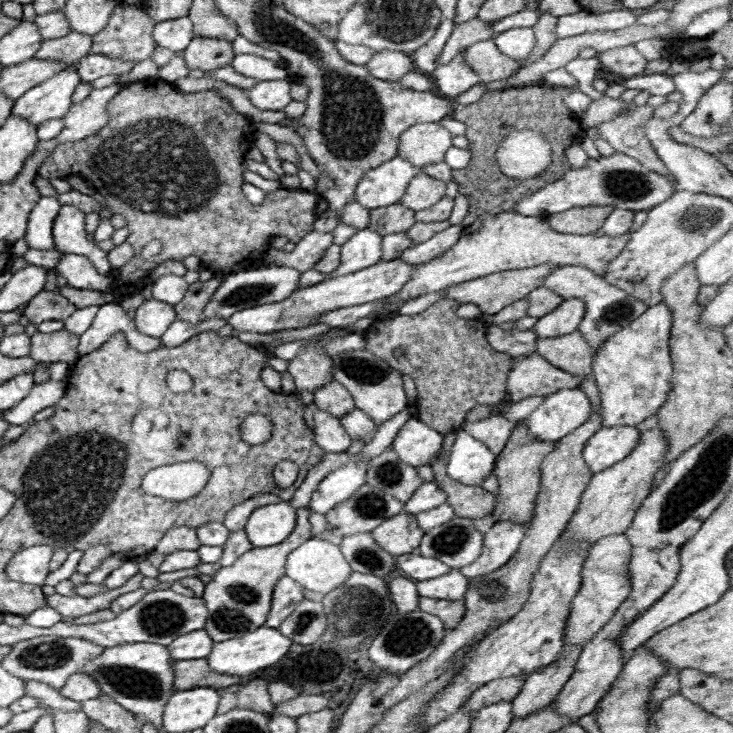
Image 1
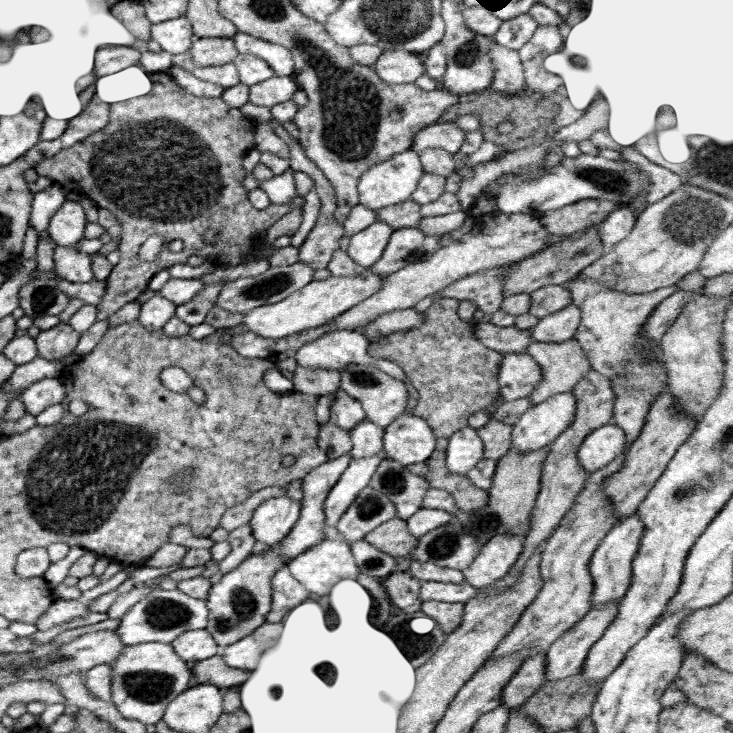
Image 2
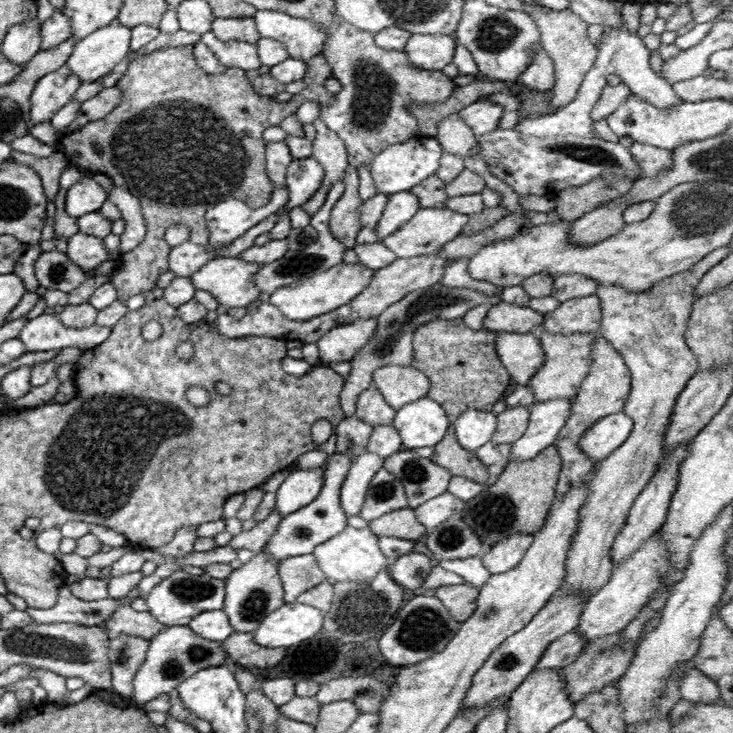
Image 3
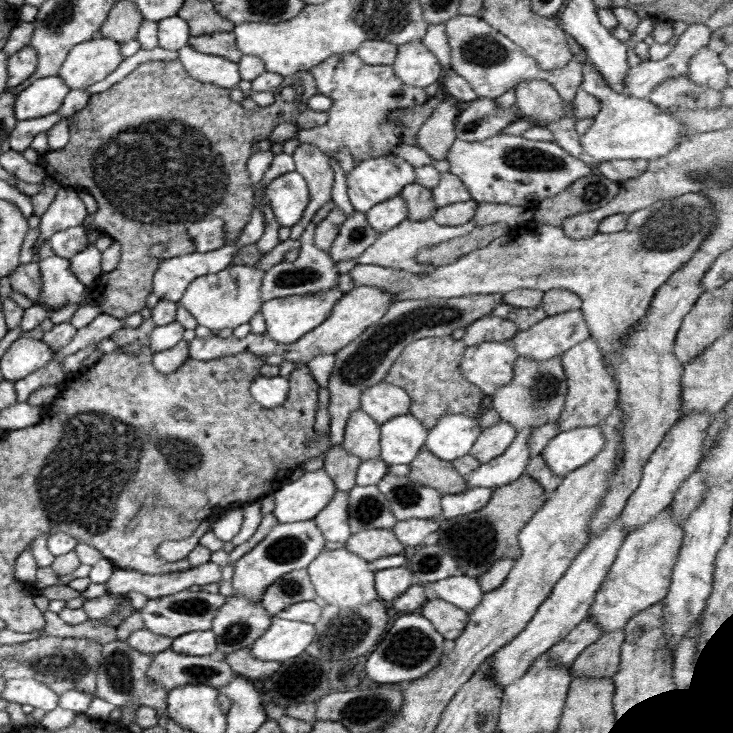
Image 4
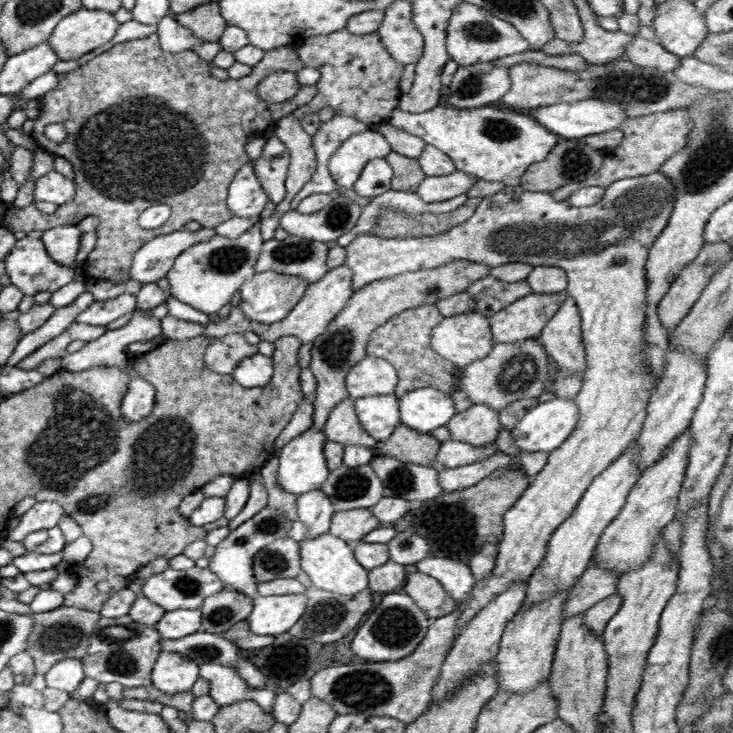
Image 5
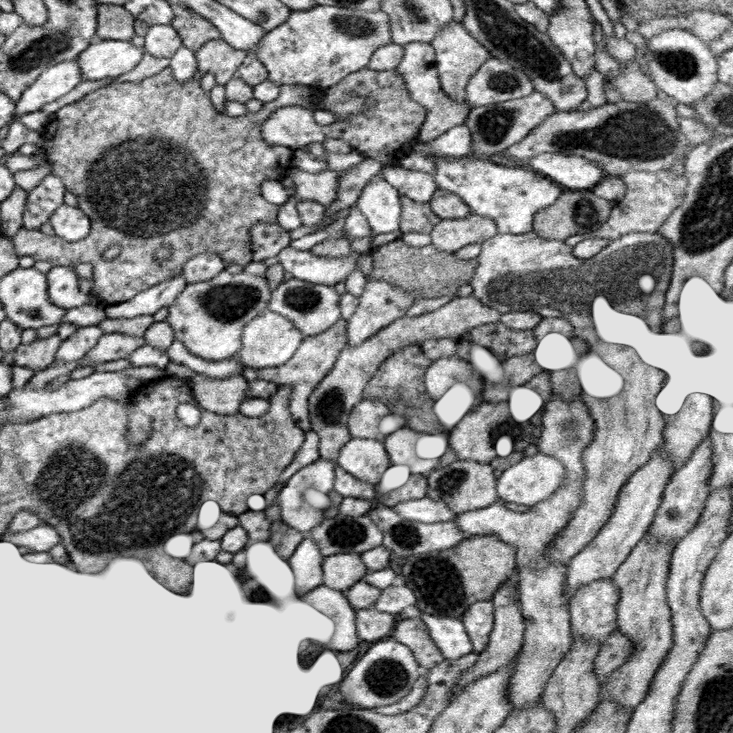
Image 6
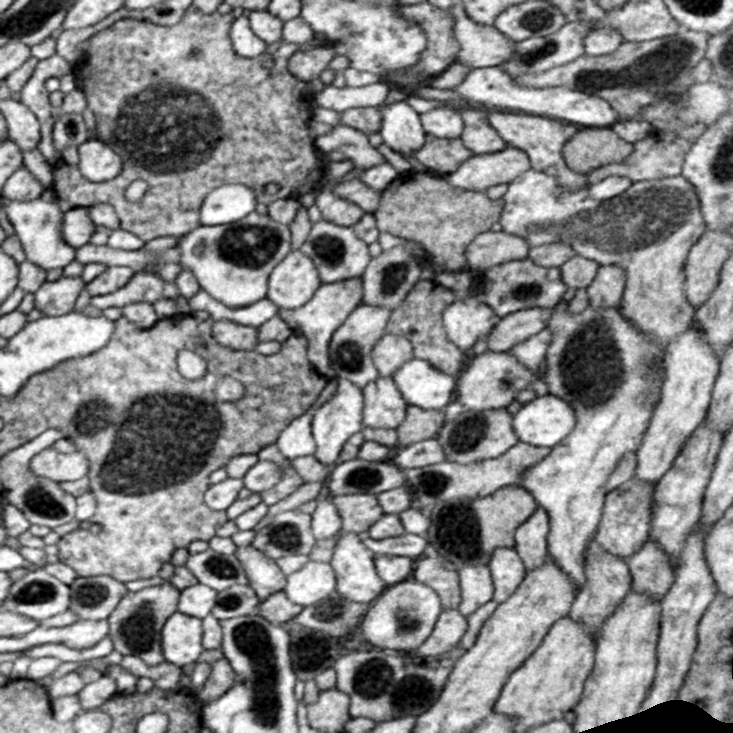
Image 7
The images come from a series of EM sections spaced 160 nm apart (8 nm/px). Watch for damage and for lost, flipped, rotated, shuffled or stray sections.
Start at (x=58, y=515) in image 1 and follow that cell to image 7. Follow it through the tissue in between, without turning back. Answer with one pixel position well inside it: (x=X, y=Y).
(x=153, y=438)

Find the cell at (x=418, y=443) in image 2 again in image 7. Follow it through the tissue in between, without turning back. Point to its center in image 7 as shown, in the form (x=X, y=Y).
(x=384, y=406)

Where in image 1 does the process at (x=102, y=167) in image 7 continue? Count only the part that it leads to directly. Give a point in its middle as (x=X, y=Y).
(x=69, y=229)

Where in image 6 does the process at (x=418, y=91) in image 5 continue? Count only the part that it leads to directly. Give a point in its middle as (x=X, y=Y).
(x=459, y=56)

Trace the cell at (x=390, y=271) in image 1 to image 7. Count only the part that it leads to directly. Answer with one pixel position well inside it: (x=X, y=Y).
(x=291, y=285)

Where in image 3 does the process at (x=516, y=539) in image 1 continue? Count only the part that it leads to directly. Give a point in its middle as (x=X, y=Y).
(x=503, y=557)

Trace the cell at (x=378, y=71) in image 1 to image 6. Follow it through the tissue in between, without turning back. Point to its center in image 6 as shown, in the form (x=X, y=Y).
(x=418, y=67)

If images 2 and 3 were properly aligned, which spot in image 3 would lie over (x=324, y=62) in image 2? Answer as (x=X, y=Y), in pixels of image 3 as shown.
(x=345, y=45)

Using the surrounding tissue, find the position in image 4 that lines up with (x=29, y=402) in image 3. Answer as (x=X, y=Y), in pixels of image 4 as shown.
(x=12, y=423)

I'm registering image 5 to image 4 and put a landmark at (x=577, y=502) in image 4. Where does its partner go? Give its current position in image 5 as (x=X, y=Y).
(x=561, y=477)

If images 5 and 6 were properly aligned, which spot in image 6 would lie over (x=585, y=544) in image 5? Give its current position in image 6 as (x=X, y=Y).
(x=579, y=598)

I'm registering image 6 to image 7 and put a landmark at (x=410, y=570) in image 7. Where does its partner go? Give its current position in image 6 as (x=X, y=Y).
(x=387, y=630)

